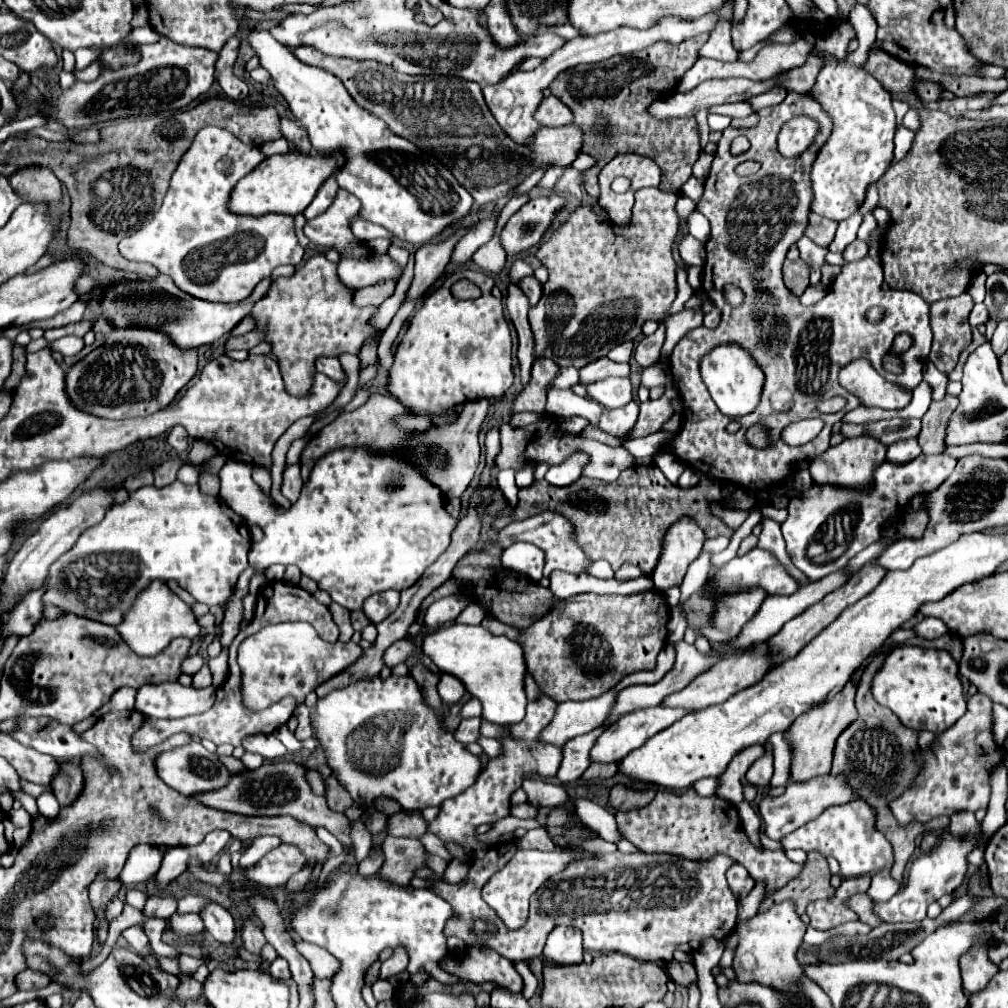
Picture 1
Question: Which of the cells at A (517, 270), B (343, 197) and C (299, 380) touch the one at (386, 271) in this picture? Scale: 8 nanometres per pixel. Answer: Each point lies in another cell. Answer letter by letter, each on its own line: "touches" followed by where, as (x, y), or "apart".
A: apart
B: touches (357, 259)
C: touches (340, 279)

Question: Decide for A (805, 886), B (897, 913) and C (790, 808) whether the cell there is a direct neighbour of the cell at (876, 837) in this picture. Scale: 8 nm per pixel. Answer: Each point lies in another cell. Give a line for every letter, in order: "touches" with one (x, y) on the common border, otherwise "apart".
A: touches (817, 853)
B: touches (888, 899)
C: touches (817, 816)

